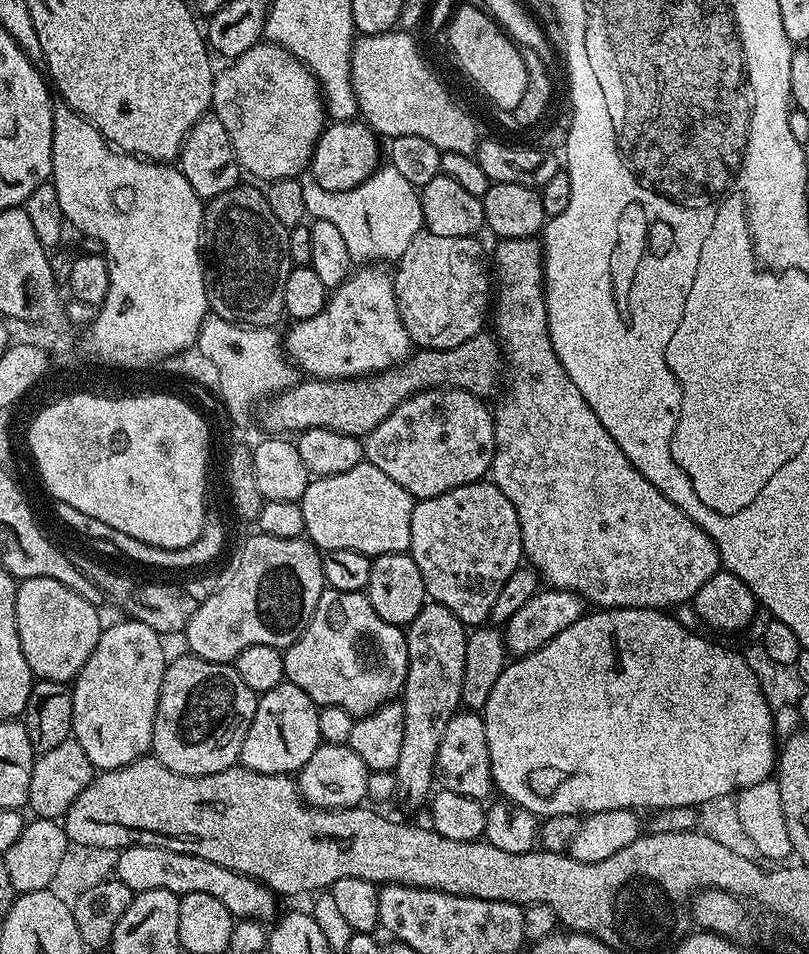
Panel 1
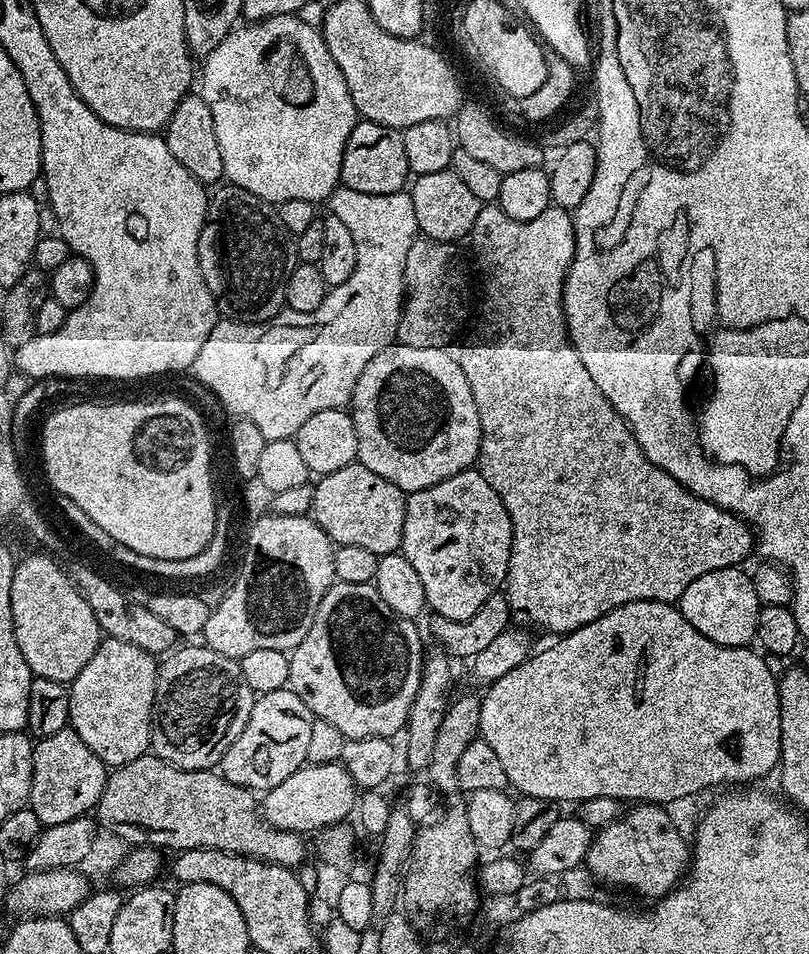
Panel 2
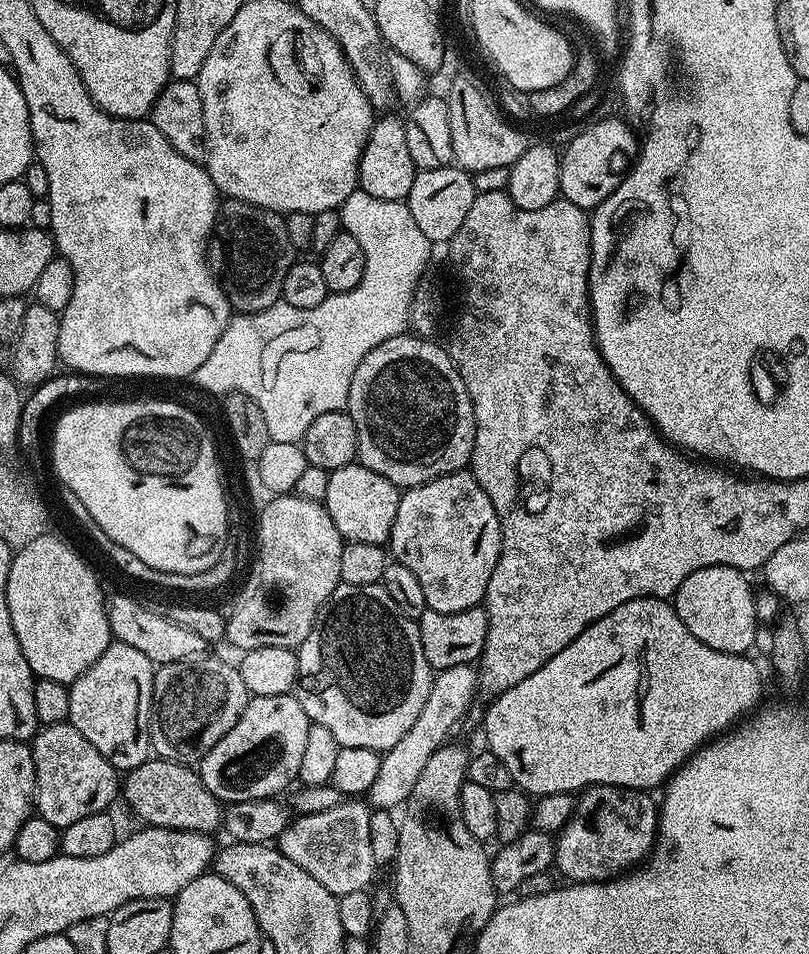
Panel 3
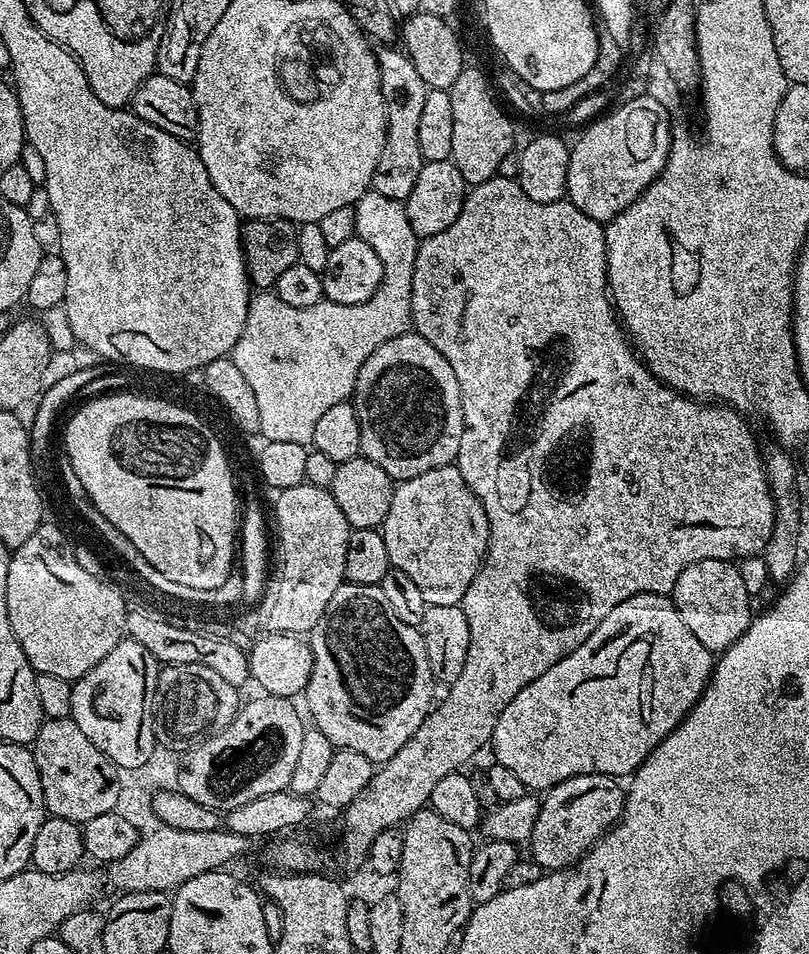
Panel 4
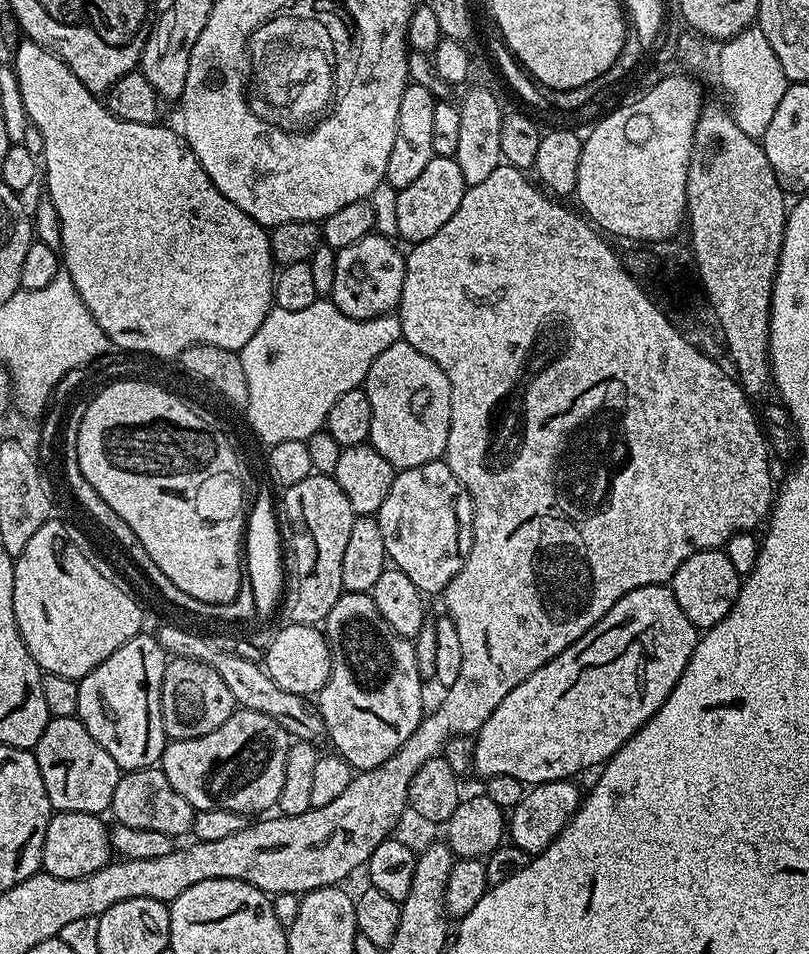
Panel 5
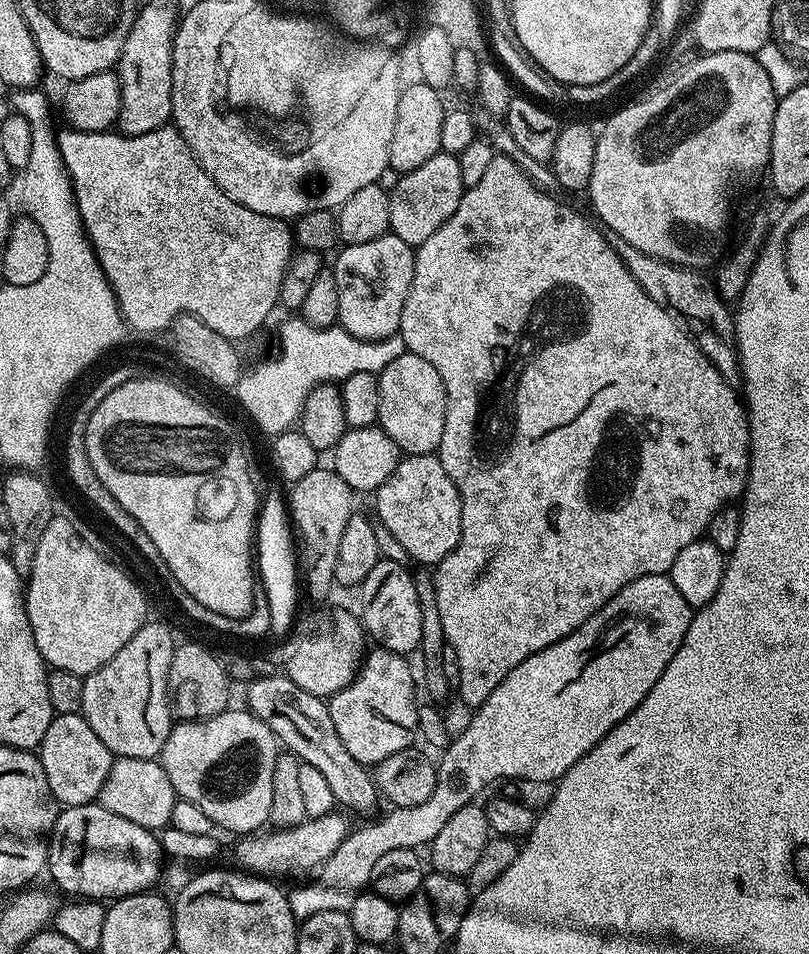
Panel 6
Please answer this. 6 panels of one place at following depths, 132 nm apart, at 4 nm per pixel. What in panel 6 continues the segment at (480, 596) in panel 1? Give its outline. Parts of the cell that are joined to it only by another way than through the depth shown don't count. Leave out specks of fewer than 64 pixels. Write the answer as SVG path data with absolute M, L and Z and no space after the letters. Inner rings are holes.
M405 455L398 462L394 474L382 482L382 486L374 493L376 499L375 519L384 523L384 528L396 539L396 544L412 560L420 566L435 566L446 558L458 546L458 538L462 530L462 502L454 482L450 482L450 474L442 466L439 455L427 456Z

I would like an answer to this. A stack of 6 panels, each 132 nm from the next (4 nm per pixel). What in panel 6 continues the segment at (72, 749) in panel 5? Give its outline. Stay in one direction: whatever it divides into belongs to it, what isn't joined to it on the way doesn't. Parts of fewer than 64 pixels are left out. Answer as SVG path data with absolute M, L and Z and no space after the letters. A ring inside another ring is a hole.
M80 712L53 715L50 726L46 726L38 755L46 782L50 782L52 796L57 805L64 808L93 803L100 795L102 782L106 782L106 774L110 774L114 759L110 749L98 734L94 734L94 730L90 730L90 722L86 722Z

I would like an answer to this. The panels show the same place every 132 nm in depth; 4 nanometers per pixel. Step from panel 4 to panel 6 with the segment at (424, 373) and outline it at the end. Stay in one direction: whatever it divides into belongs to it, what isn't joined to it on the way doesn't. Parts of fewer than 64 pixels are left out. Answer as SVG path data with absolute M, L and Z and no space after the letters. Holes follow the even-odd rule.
M405 351L386 370L378 373L380 377L380 397L378 398L378 426L409 456L427 456L435 453L442 442L442 430L446 426L446 394L438 370L418 358L418 354Z

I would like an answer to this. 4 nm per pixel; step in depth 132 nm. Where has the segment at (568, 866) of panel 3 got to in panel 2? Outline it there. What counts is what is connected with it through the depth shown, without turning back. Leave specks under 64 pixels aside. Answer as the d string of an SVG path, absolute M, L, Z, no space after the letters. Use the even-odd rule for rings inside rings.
M644 802L633 808L615 824L595 833L584 866L604 884L636 888L650 900L657 900L672 891L685 875L690 862L690 846L672 824L665 807Z

